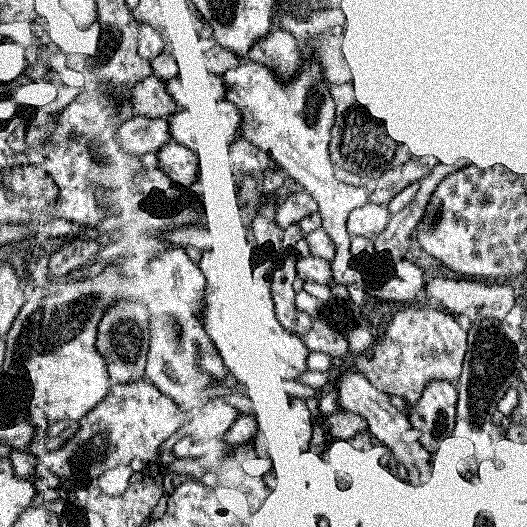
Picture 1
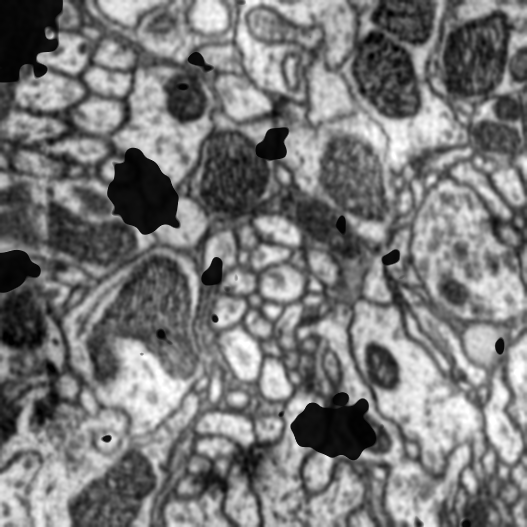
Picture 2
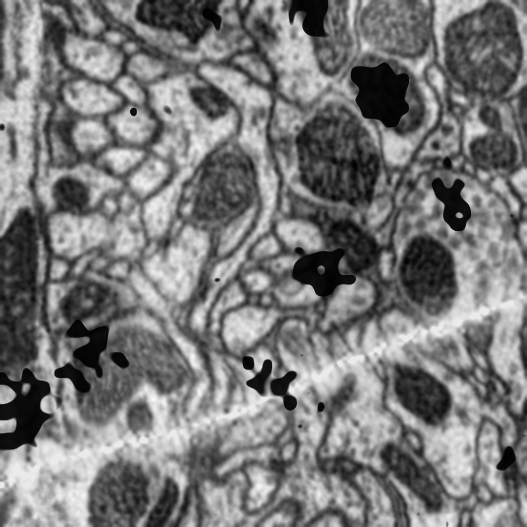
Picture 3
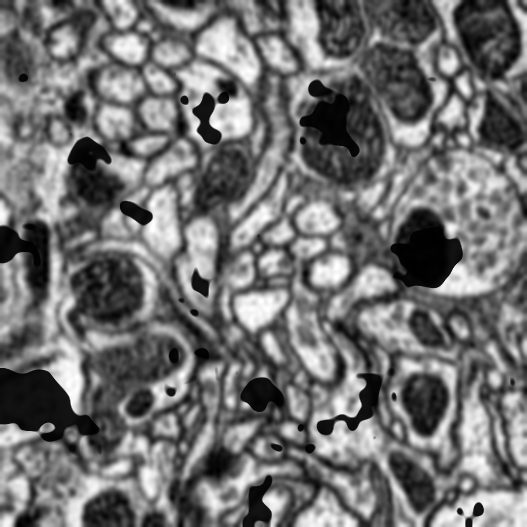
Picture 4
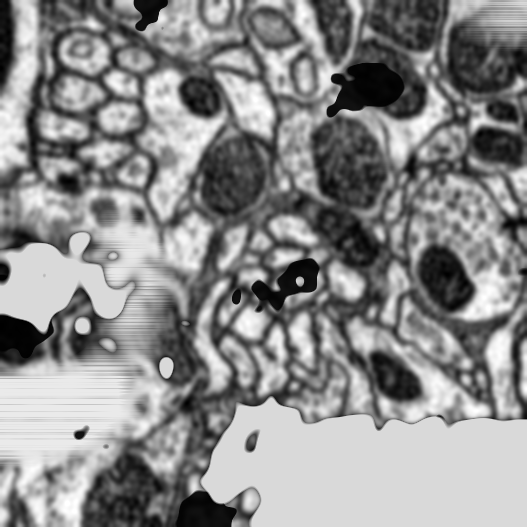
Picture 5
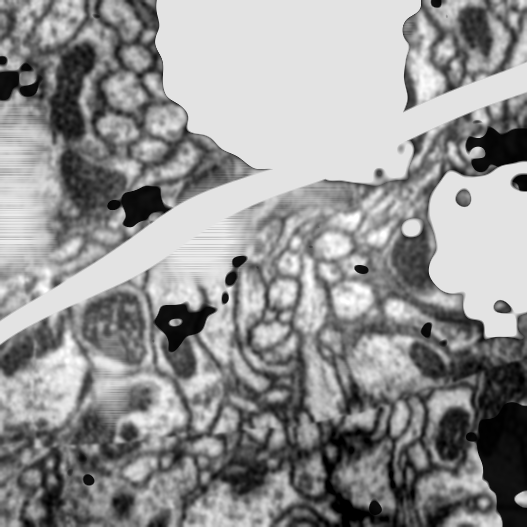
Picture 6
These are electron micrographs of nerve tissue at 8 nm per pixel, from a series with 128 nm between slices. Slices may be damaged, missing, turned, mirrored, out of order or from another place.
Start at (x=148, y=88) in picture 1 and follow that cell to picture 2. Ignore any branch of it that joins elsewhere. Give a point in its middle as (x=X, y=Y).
(x=43, y=91)

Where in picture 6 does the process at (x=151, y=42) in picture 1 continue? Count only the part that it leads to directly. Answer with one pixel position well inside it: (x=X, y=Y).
(x=116, y=10)

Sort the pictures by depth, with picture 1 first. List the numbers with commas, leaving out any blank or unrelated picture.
1, 6, 4, 3, 5, 2

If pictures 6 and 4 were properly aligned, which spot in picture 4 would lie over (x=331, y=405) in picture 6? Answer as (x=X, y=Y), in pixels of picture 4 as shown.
(x=336, y=375)

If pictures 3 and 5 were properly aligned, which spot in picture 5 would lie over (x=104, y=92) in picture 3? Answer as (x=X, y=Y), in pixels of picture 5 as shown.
(x=111, y=89)

